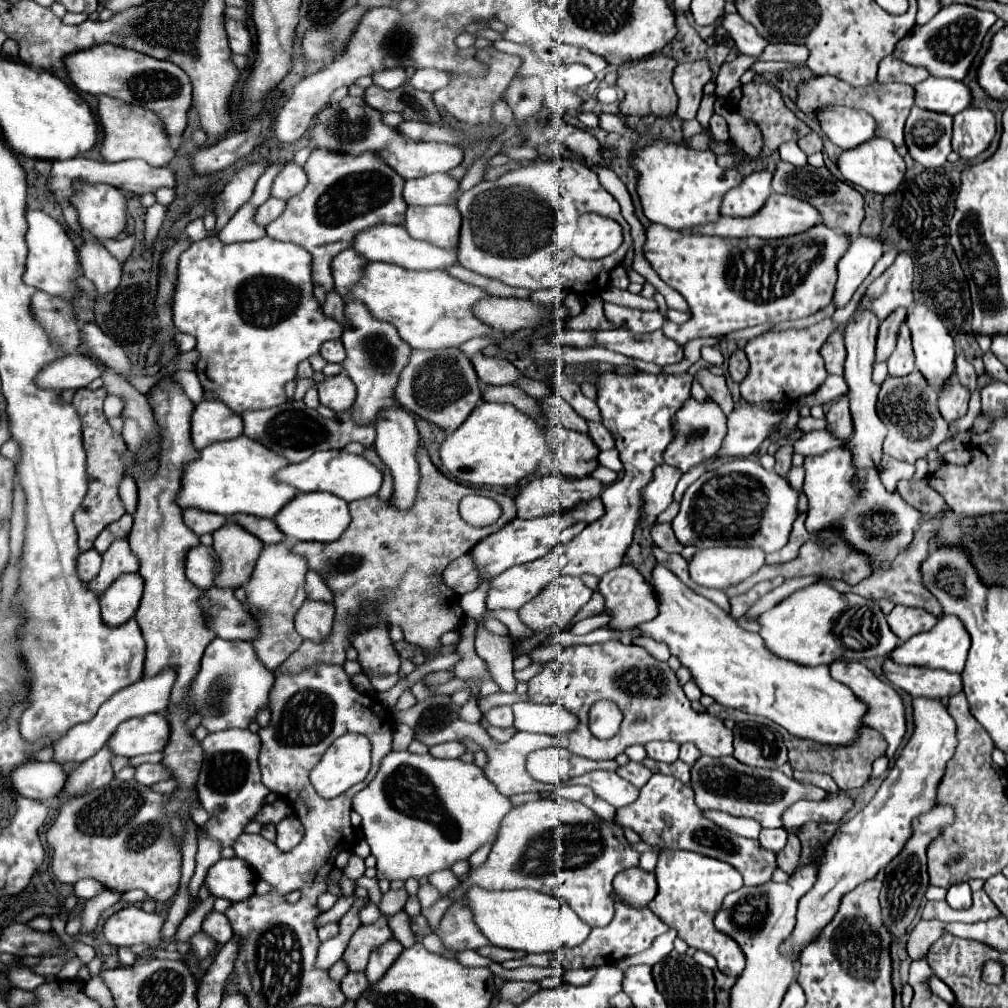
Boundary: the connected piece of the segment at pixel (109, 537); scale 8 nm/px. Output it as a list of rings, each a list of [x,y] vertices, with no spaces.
[[[126,513],[126,515],[122,515],[118,521],[114,521],[112,525],[108,525],[108,527],[96,537],[94,549],[100,551],[100,553],[104,553],[112,541],[116,541],[116,539],[120,539],[120,537],[126,537],[126,535],[130,533],[130,529],[132,529],[132,515]]]

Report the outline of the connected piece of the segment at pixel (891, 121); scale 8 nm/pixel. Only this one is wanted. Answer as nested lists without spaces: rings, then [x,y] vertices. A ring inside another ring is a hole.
[[[822,75],[822,77],[814,77],[808,83],[798,87],[798,107],[804,113],[814,113],[818,107],[824,105],[844,105],[844,107],[856,107],[866,111],[868,115],[874,117],[874,121],[878,123],[878,135],[886,137],[894,143],[896,151],[904,157],[908,153],[908,147],[904,143],[904,121],[908,117],[910,107],[914,105],[914,87],[908,87],[904,83],[872,83],[868,87],[852,87],[844,81],[840,81],[838,77],[830,77],[830,75]]]

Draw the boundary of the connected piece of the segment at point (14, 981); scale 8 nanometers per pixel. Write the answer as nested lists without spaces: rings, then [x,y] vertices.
[[[8,967],[8,981],[12,987],[34,991],[38,985],[46,983],[44,977],[36,975],[30,967]]]

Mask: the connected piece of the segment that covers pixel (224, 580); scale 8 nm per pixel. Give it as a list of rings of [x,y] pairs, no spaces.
[[[226,523],[214,535],[214,551],[218,553],[220,571],[216,575],[214,585],[224,589],[238,589],[248,583],[254,571],[254,563],[264,547],[260,539],[248,535],[248,531],[240,531],[240,527]]]

